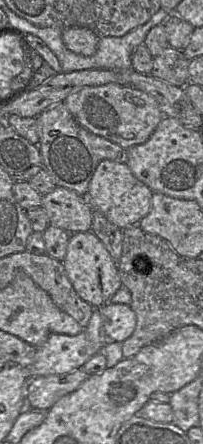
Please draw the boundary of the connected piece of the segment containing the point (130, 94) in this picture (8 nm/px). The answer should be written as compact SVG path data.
M130 85L86 86L71 93L64 104L82 127L124 149L145 143L164 118L151 95Z

